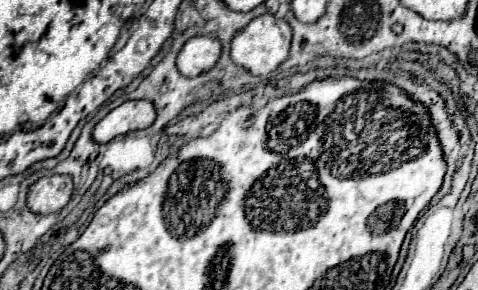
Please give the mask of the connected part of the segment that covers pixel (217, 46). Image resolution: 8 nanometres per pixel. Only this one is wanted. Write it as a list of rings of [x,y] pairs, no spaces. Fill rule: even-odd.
[[[196,36],[184,44],[178,54],[178,70],[182,76],[194,78],[204,72],[210,72],[220,60],[222,44],[216,36]]]

